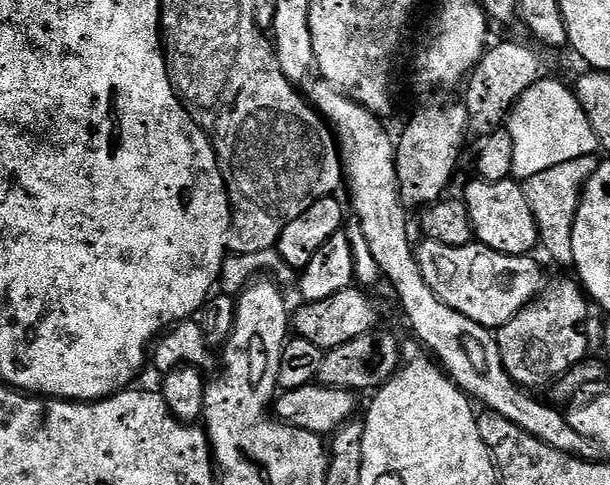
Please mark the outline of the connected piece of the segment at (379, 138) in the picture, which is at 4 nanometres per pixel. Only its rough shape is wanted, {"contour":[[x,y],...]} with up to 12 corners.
{"contour":[[318,82],[354,219],[424,344],[462,392],[533,438],[590,457],[566,415],[512,382],[492,329],[425,282],[394,135]]}

